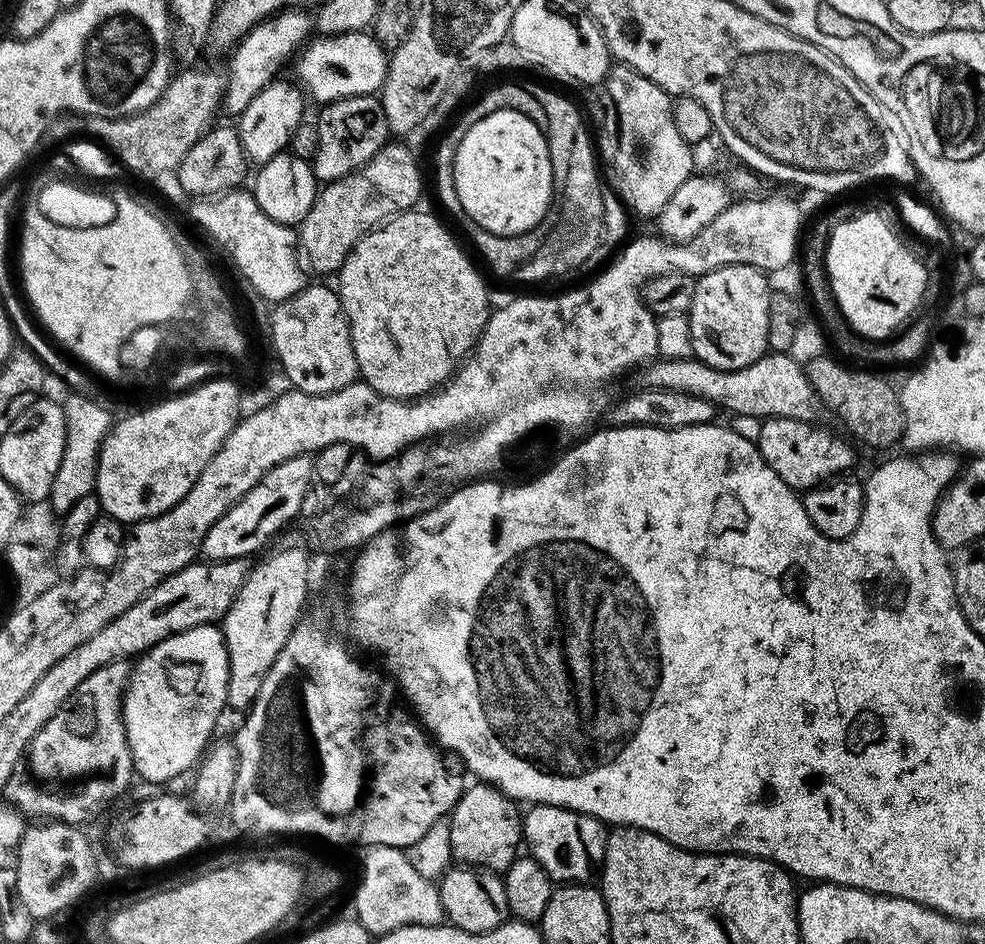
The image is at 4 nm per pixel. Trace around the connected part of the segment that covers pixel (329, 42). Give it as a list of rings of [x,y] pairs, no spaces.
[[[367,31],[316,38],[304,50],[296,64],[295,79],[299,87],[311,99],[313,96],[320,100],[321,105],[351,96],[371,96],[379,93],[387,78],[389,53],[376,41],[376,37]]]

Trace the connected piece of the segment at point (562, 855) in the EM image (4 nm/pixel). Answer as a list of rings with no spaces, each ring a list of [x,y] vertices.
[[[534,804],[527,810],[522,816],[523,843],[553,882],[586,884],[603,869],[608,838],[605,825],[596,817],[549,804]]]

